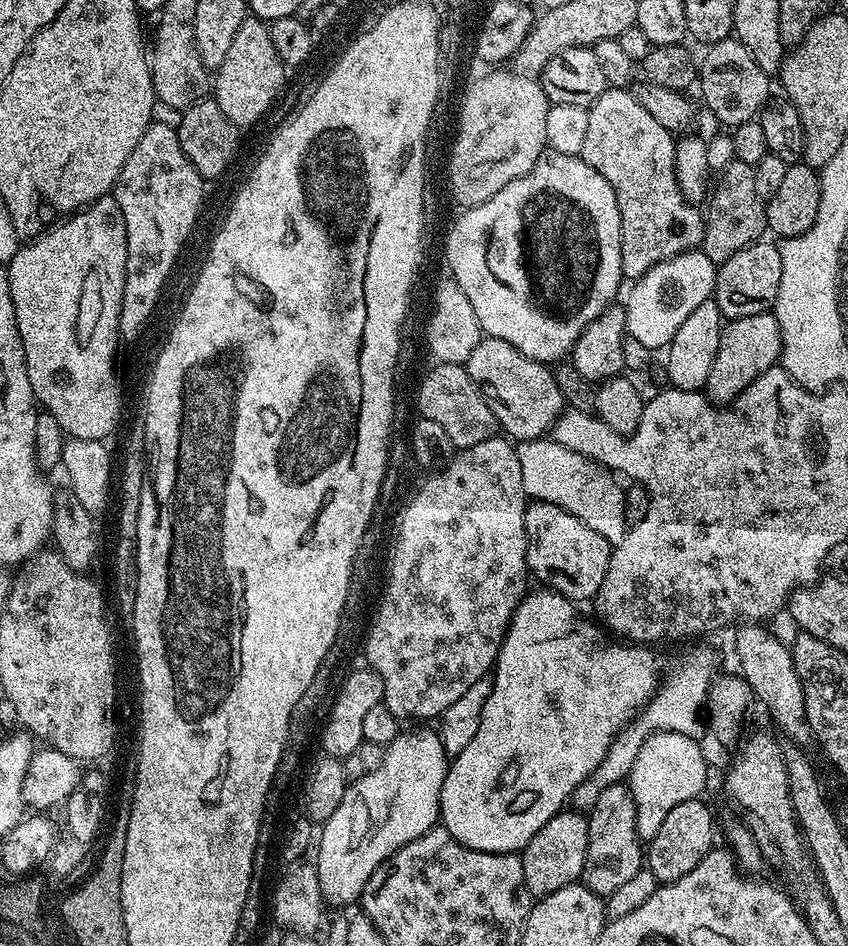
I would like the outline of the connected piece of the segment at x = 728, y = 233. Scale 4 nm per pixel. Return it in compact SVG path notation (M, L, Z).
M734 159L722 169L714 180L714 187L706 200L706 211L703 213L704 218L704 239L702 241L702 251L717 266L726 262L726 258L734 258L738 250L756 243L766 232L766 221L764 219L765 201L760 199L758 189L754 186L754 174L752 173L753 165Z

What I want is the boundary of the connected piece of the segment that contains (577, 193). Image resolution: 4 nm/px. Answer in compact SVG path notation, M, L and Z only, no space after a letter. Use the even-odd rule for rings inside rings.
M549 151L540 157L540 160L526 174L522 174L522 178L514 178L514 182L510 182L506 186L502 186L502 190L498 190L498 194L494 194L494 198L490 198L481 204L475 204L473 208L464 208L459 213L461 215L452 224L452 229L448 232L448 241L444 244L444 252L448 255L448 268L451 279L456 281L458 286L462 286L462 290L466 293L466 298L470 298L470 306L474 306L474 318L478 318L480 330L484 336L493 336L494 338L502 338L502 342L510 342L510 346L514 346L514 350L518 350L522 354L526 354L526 358L536 360L540 364L549 366L555 365L557 362L563 361L565 357L571 353L574 342L578 342L578 334L582 334L582 330L586 330L586 326L590 322L594 322L594 318L598 318L598 314L602 314L613 303L612 300L616 296L616 291L622 285L622 254L620 253L620 215L618 214L618 202L614 198L614 190L610 190L610 182L606 182L606 178L602 178L602 174L598 174L598 170L594 170L594 166L590 166L579 156L567 156L566 154L558 154Z

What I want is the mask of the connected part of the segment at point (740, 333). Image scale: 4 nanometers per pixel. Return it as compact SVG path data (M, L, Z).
M771 311L727 321L714 354L714 366L710 366L710 378L706 385L708 399L720 406L731 404L744 393L750 382L757 380L766 370L777 367L781 350L780 327Z

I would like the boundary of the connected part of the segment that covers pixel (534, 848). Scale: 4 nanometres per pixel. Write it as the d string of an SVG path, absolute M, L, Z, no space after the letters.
M562 810L546 822L520 854L523 881L527 884L529 895L535 899L548 896L564 885L575 883L583 875L586 848L589 845L589 824L581 811L568 811Z

